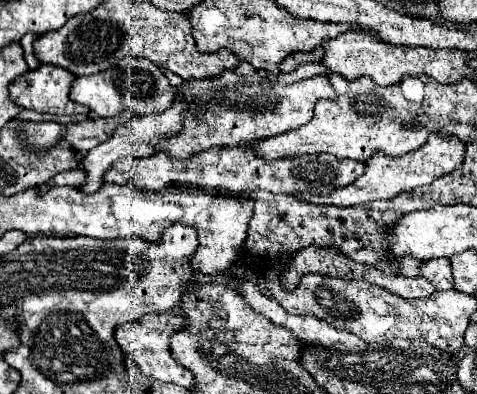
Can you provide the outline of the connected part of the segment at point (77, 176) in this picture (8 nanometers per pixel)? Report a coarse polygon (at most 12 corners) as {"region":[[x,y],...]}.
{"region":[[82,169],[62,171],[48,183],[40,185],[46,193],[54,185],[82,187],[86,171]]}

